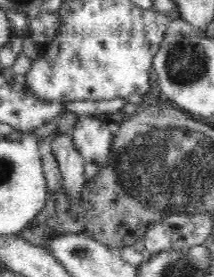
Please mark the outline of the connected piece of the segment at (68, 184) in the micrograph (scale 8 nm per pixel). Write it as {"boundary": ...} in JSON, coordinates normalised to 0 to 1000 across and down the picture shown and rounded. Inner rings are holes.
{"boundary":[[[280,480],[238,509],[248,560],[271,581],[294,635],[294,671],[327,708],[364,711],[383,686],[393,646],[393,592],[402,578],[364,549],[341,516],[336,480]]]}

